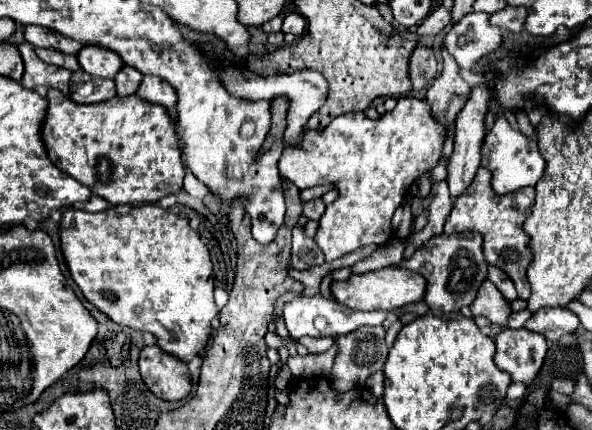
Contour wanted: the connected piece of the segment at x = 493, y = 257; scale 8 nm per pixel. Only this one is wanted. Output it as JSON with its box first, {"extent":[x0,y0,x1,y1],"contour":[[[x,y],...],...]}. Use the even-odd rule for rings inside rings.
{"extent":[445,166,535,300],"contour":[[[479,166],[473,182],[469,184],[467,192],[457,196],[453,210],[445,222],[445,232],[481,232],[483,236],[483,252],[485,260],[497,268],[501,268],[515,284],[517,294],[521,300],[529,298],[529,282],[525,278],[525,270],[531,262],[531,250],[527,248],[529,236],[523,232],[525,214],[531,212],[531,206],[535,202],[535,190],[533,188],[521,188],[517,192],[495,196],[491,190],[491,172],[483,166]]]}

